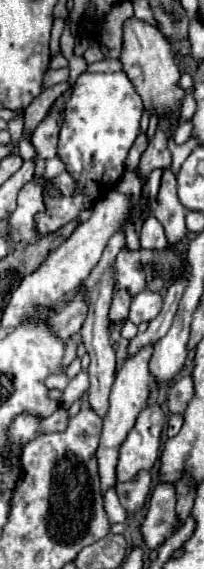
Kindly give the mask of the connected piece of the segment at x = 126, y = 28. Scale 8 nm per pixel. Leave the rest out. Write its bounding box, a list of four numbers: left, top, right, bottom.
[120,17,184,119]

